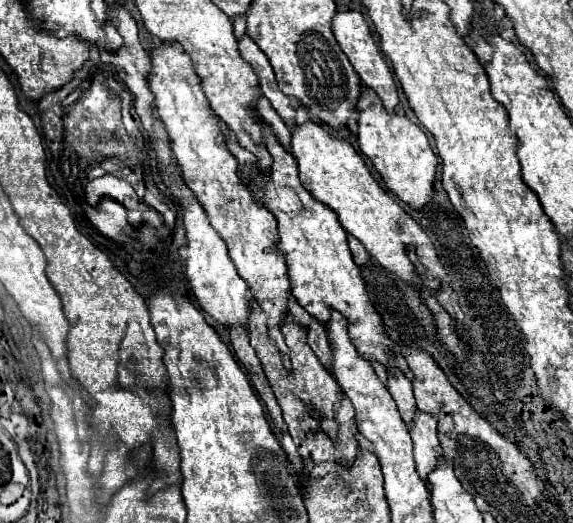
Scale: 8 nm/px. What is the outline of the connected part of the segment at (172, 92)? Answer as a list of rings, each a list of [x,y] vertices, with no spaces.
[[[175,41],[161,43],[159,47],[153,47],[149,51],[149,57],[153,63],[149,85],[155,95],[155,107],[169,131],[171,149],[175,153],[175,159],[179,161],[183,179],[187,187],[195,193],[199,203],[205,207],[211,225],[225,239],[239,277],[245,279],[253,297],[259,301],[261,309],[267,315],[269,337],[275,341],[283,359],[289,361],[289,349],[279,331],[281,313],[287,311],[289,277],[283,253],[275,249],[279,241],[277,221],[263,205],[253,199],[251,191],[241,183],[239,163],[225,147],[225,139],[219,131],[219,119],[211,111],[207,97],[203,95],[199,77],[193,71],[193,63],[183,47]]]

